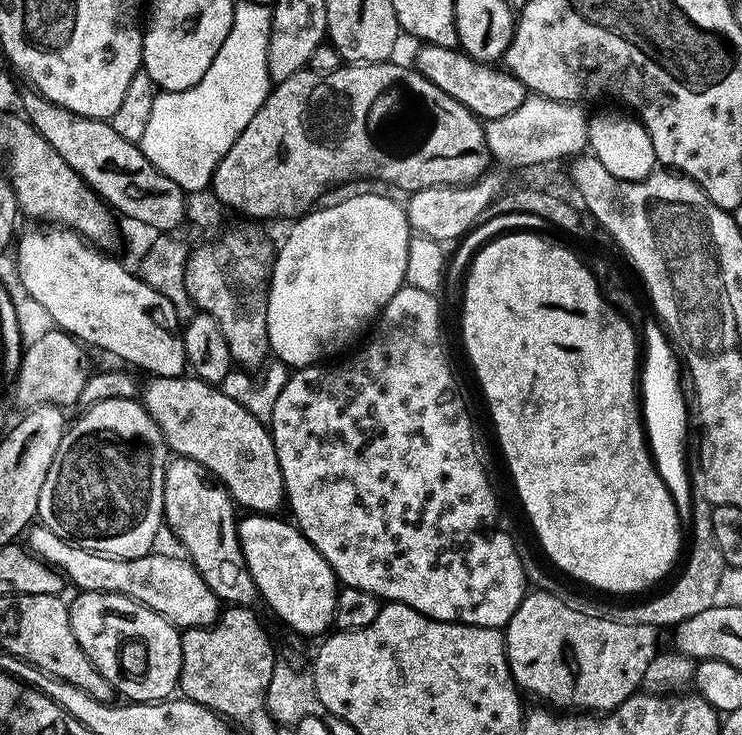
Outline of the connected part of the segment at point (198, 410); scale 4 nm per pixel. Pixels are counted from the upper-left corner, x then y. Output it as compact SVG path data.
M158 376L153 384L143 385L142 403L144 409L153 416L162 430L164 440L176 456L185 456L188 460L206 466L206 470L215 476L227 492L232 495L233 504L252 514L276 514L285 503L284 479L278 466L278 454L272 441L269 425L264 424L257 413L252 412L234 398L230 398L217 385L207 384L195 378L183 376Z

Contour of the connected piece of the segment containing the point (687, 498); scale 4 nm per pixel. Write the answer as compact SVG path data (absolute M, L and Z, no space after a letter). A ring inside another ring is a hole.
M657 326L642 336L642 371L638 376L638 392L642 397L642 419L648 446L656 462L658 474L668 487L678 514L681 529L692 526L692 502L694 492L688 481L688 468L684 465L684 435L688 432L690 408L684 405L684 396L680 393L680 372L678 356L670 343L663 327ZM673 352L673 353L672 353ZM676 364L677 368L676 369Z

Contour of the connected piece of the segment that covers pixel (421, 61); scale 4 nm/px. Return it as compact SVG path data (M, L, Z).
M421 43L416 52L415 71L421 72L427 80L434 82L438 90L450 94L454 102L466 106L472 115L481 121L501 119L518 110L530 93L524 84L511 72L500 66L484 64L480 60L470 58L459 47L447 48Z

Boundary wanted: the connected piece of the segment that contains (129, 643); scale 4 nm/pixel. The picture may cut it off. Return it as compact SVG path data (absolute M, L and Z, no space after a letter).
M83 592L68 613L78 646L125 701L167 700L177 691L182 670L181 629L162 614L120 593Z

